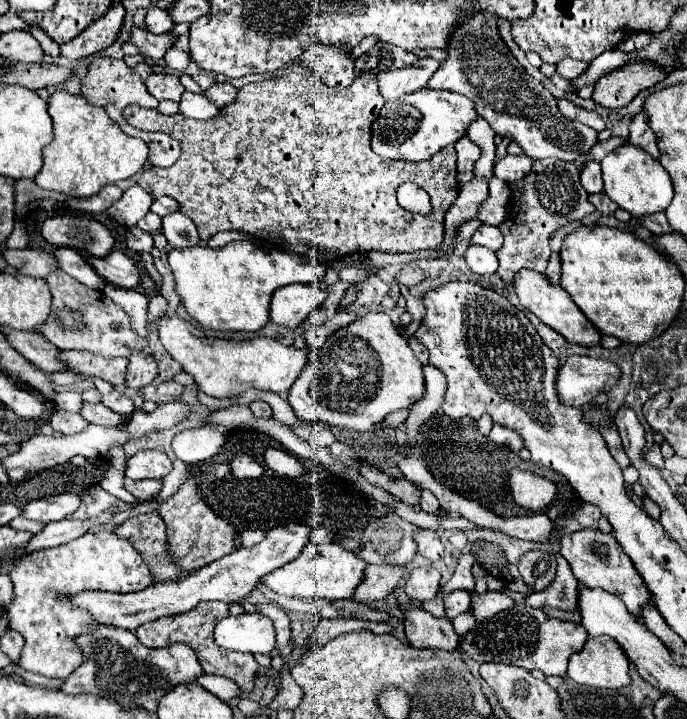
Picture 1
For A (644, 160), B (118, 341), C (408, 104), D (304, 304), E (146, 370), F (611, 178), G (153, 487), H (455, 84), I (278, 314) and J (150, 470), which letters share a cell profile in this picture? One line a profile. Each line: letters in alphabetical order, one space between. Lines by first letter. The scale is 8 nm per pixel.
A F
B
C
D I
E
G
H
J

